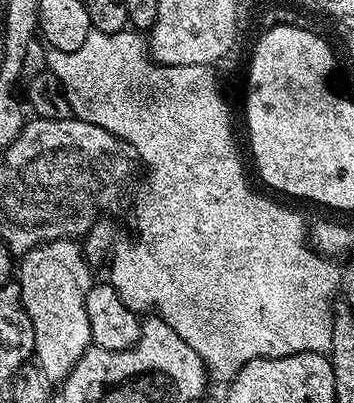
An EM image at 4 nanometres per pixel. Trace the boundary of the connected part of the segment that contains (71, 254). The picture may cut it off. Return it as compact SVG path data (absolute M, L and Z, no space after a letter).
M55 239L38 245L19 260L20 296L34 325L34 359L49 384L63 383L93 346L90 317L86 317L86 293L94 282L92 274L93 268L84 259L81 244L71 239Z

